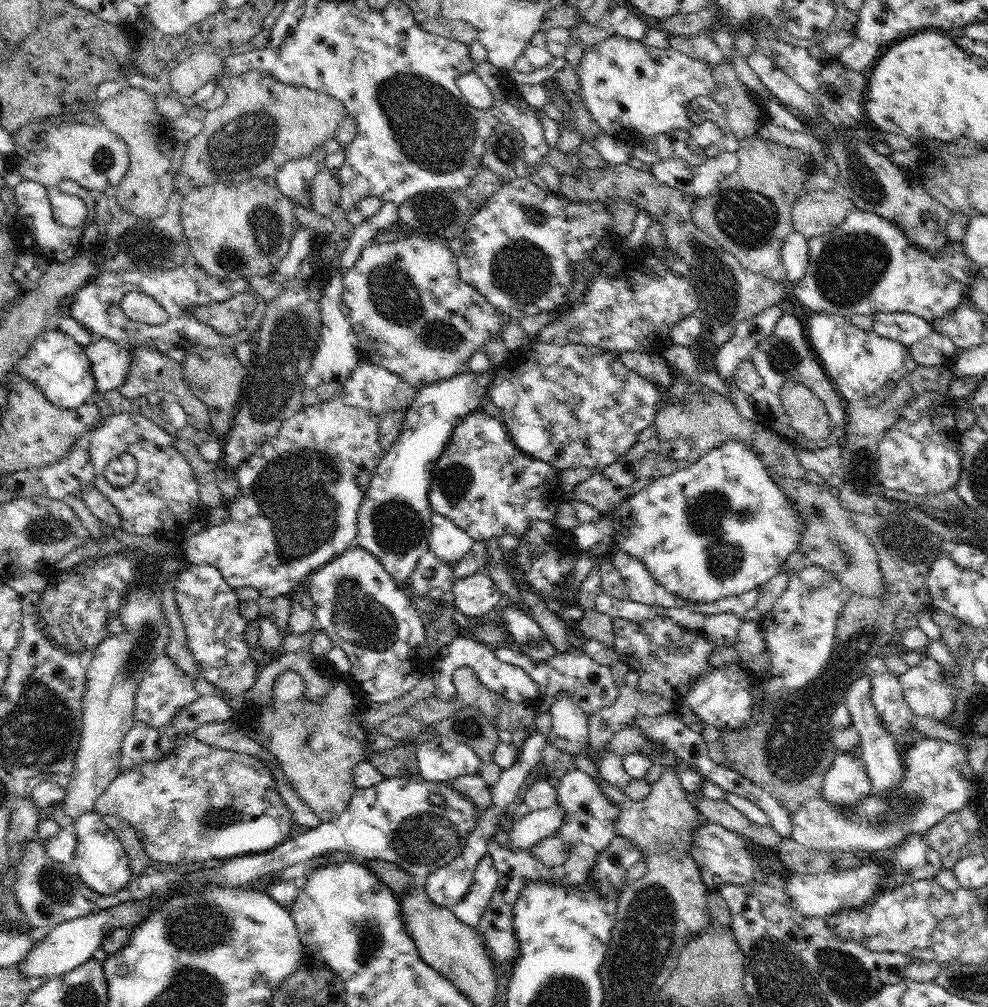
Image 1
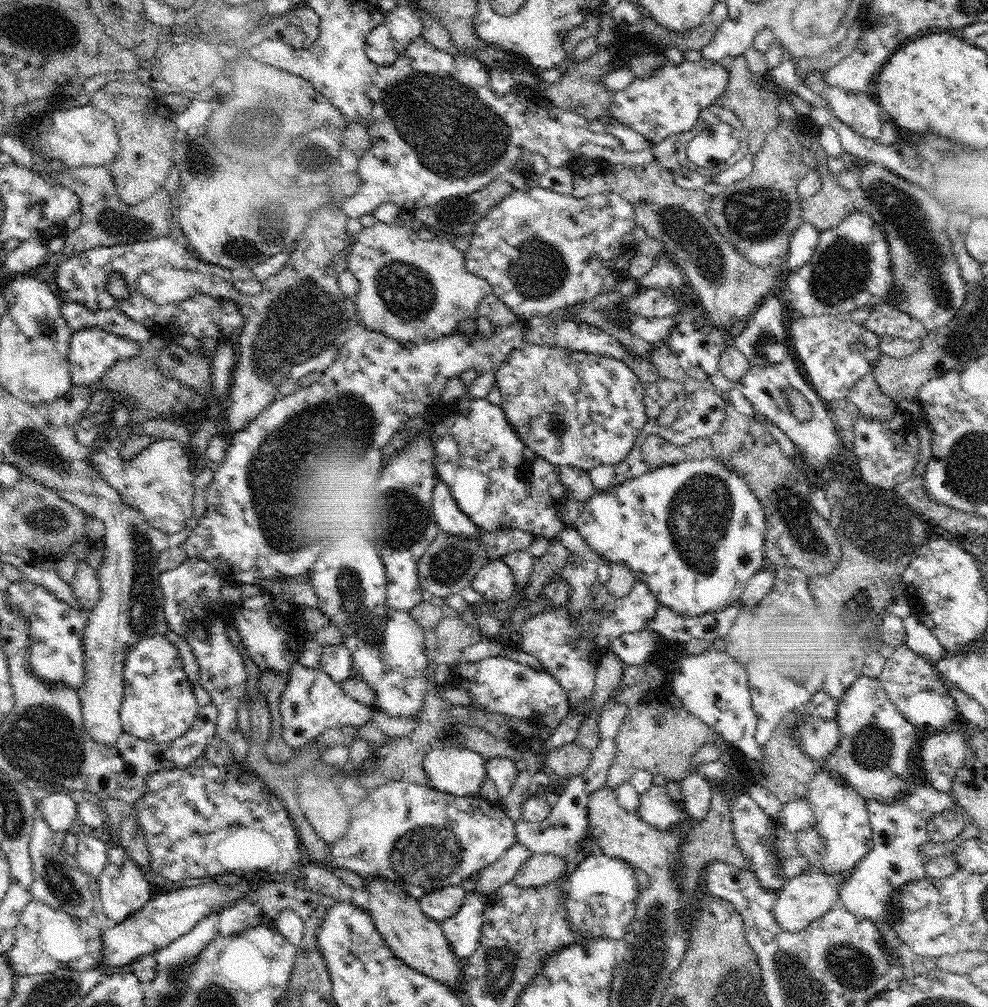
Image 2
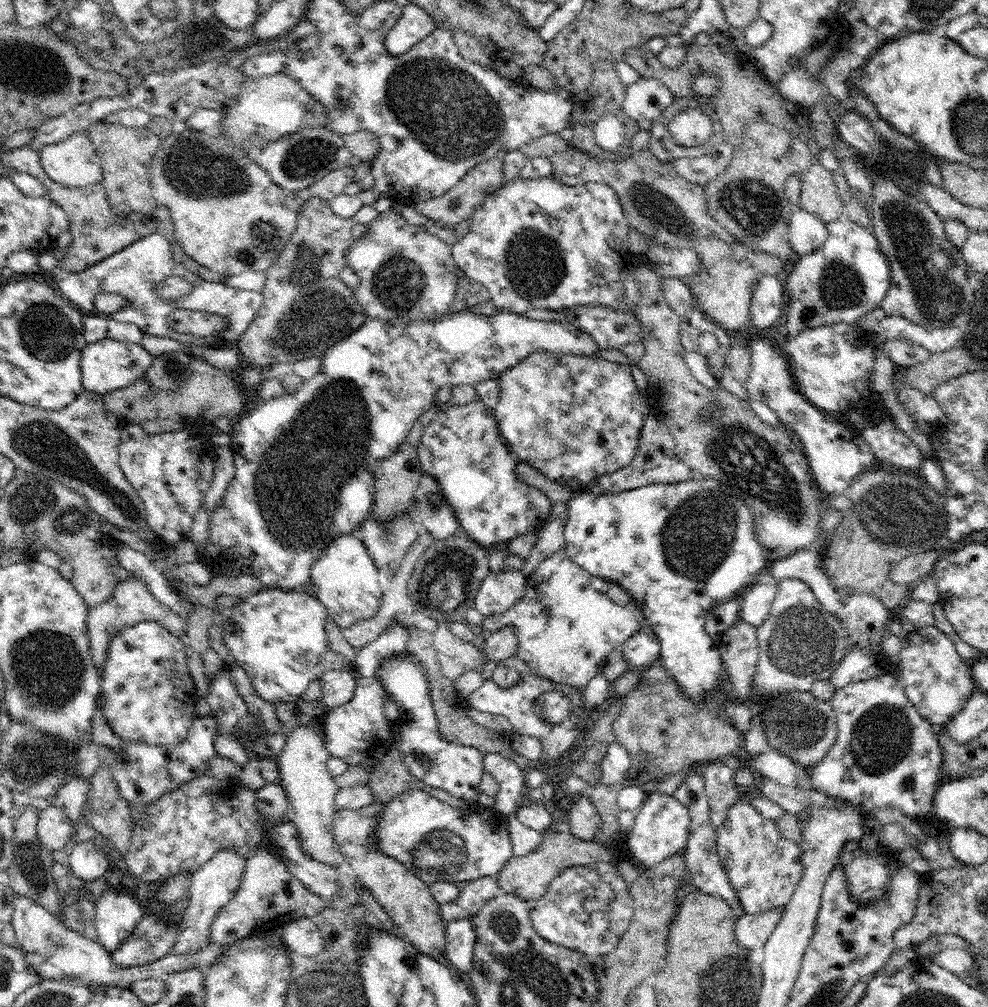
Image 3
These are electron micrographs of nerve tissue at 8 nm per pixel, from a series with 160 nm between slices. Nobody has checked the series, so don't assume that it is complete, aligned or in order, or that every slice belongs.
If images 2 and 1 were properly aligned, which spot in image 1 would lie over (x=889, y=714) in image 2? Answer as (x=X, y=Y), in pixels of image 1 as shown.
(x=904, y=719)

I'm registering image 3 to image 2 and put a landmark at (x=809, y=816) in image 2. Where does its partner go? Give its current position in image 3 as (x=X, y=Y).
(x=804, y=810)

